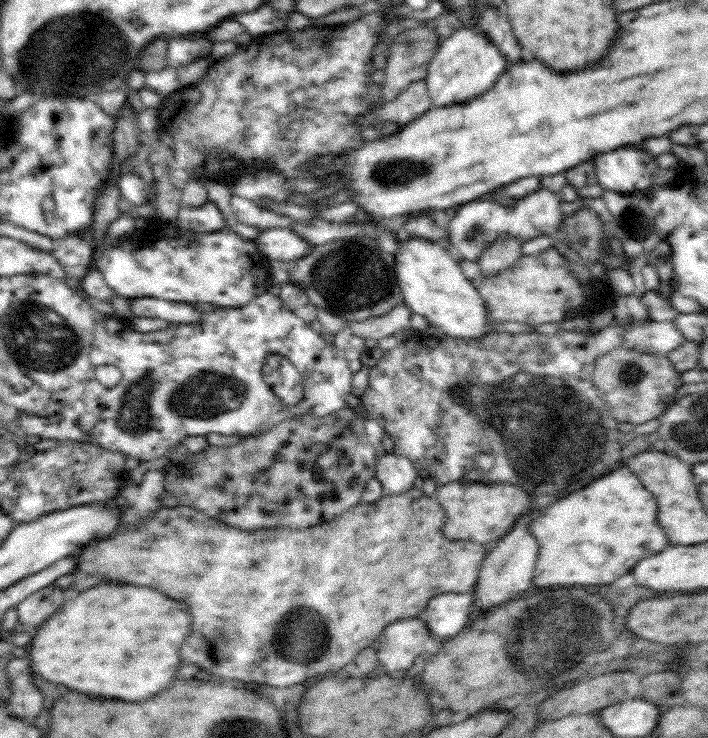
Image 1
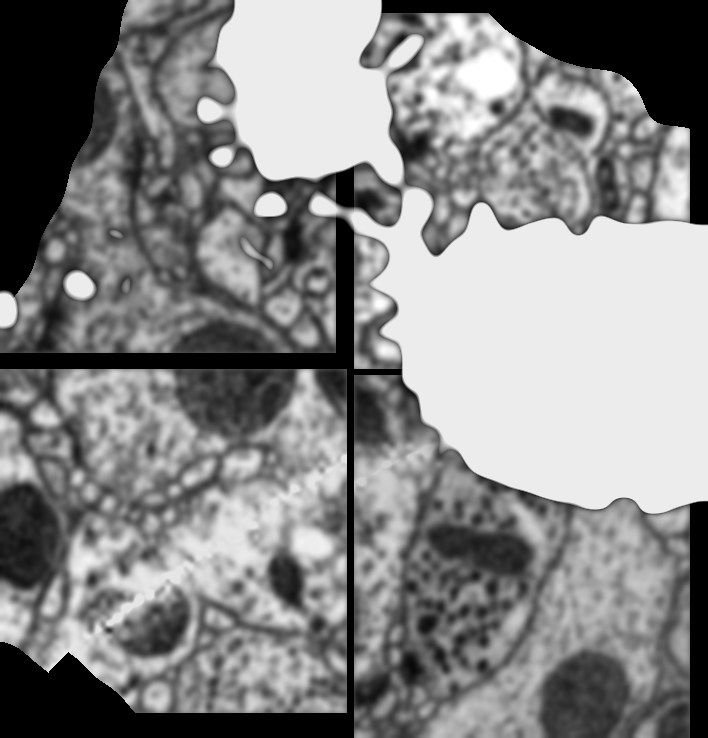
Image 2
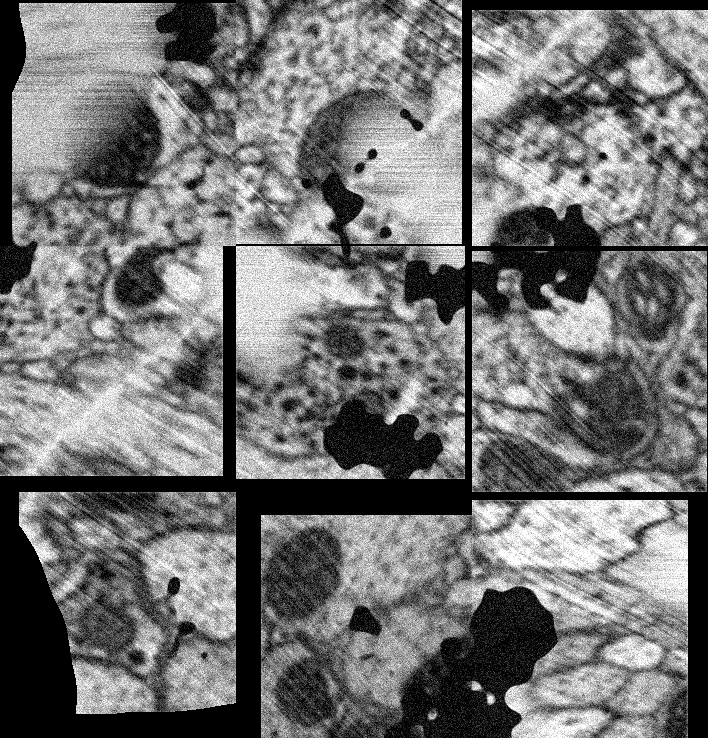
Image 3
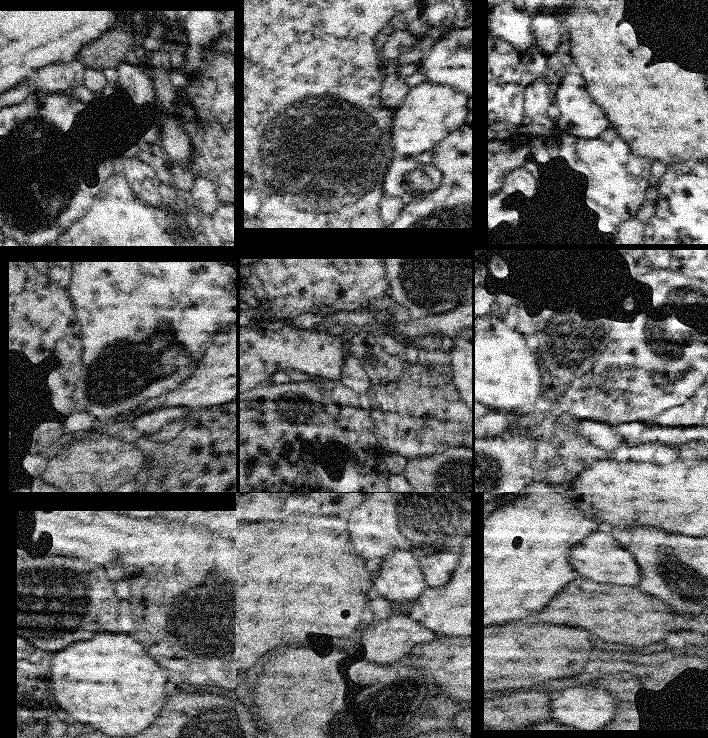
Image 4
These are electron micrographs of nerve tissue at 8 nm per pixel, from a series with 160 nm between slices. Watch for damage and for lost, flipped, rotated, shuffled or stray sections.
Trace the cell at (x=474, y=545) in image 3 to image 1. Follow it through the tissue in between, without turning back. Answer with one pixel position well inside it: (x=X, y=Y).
(x=593, y=534)

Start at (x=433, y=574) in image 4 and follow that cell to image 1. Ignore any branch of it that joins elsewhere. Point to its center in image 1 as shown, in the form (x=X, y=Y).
(x=449, y=613)

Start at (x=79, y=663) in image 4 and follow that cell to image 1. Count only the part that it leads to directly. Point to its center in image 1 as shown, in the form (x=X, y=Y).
(x=109, y=641)

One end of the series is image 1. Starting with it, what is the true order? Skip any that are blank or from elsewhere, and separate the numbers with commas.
1, 2, 3, 4

